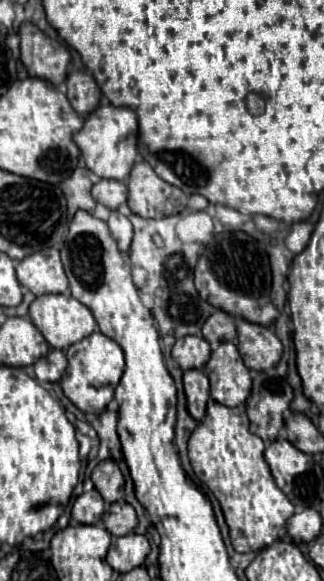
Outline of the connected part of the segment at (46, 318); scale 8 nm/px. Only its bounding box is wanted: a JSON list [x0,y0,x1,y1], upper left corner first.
[29,294,95,350]

